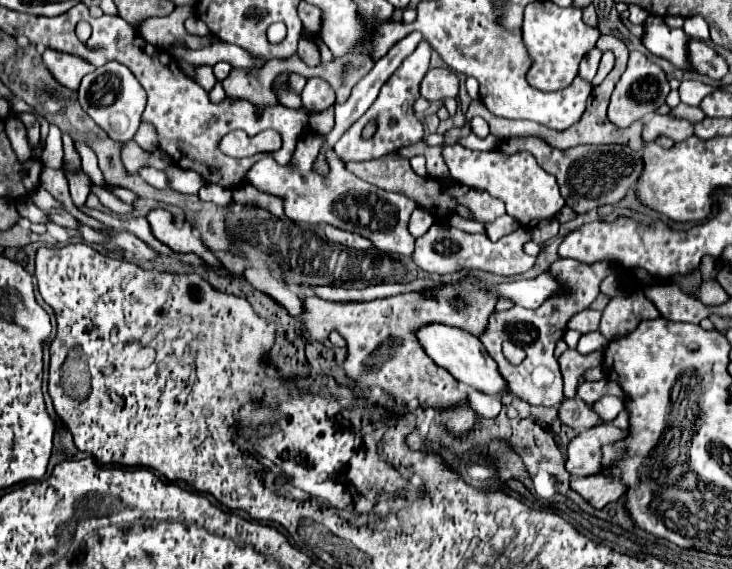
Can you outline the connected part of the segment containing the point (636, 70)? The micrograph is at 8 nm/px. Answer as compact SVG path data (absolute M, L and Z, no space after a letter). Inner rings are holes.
M632 51L630 59L628 59L628 67L624 71L624 75L620 77L620 81L616 83L616 89L610 97L610 107L608 107L608 119L620 127L626 129L630 127L634 121L656 113L656 109L664 103L666 95L670 93L670 85L666 79L666 73L654 65L652 61L648 61L642 53Z

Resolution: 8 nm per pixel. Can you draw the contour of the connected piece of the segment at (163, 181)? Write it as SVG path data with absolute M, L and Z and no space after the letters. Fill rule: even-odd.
M142 168L138 170L138 174L150 185L157 189L167 189L167 177L163 171L154 168Z

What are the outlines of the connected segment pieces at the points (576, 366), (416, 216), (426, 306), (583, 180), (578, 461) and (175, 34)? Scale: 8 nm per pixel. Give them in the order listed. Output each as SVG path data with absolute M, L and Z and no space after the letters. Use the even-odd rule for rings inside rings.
M564 351L560 355L560 371L562 371L562 377L564 377L564 395L568 399L572 399L576 395L576 389L582 381L582 375L586 369L590 367L598 367L602 365L602 351L594 351L590 355L582 355L578 351Z
M418 207L418 209L412 213L412 217L410 217L408 229L410 229L410 233L412 233L414 237L418 237L418 235L426 233L434 221L436 221L436 219L434 219L434 215L430 215L430 211Z
M470 275L466 279L436 285L426 291L402 293L370 303L334 303L310 297L304 301L306 313L300 319L304 321L309 336L318 341L325 339L332 329L340 331L340 335L348 341L348 359L342 367L346 375L356 381L356 387L364 389L376 385L402 401L416 399L422 401L422 405L438 405L448 411L442 421L450 433L460 437L472 429L476 413L466 405L466 393L460 383L450 381L450 373L434 365L430 357L422 353L422 347L414 337L414 329L418 329L418 325L428 325L430 321L442 321L444 325L462 327L472 335L480 335L482 329L486 329L486 321L494 311L496 301L498 295L486 289L480 279ZM452 299L462 299L464 307L454 309L450 305Z
M528 137L528 139L506 139L500 143L498 149L502 149L504 153L530 151L536 157L538 165L546 173L556 177L560 185L560 195L564 197L566 205L576 213L586 213L602 205L616 205L626 195L626 191L638 181L642 171L640 153L618 145L578 145L566 151L558 151L550 149L550 145L546 145L544 141Z
M598 425L598 429L588 429L570 441L566 469L574 477L590 477L602 473L602 451L622 443L628 437L628 431L622 431L608 425Z
M192 6L175 7L168 17L154 17L140 23L138 35L154 47L170 47L176 41L190 49L202 49L214 42L214 36L198 37L186 33L184 22L194 14L195 9Z

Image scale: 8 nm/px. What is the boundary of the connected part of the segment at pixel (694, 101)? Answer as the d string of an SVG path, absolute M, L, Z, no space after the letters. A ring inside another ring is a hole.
M682 81L680 83L680 101L686 105L700 105L700 101L712 91L714 91L714 87L708 87L700 81Z

